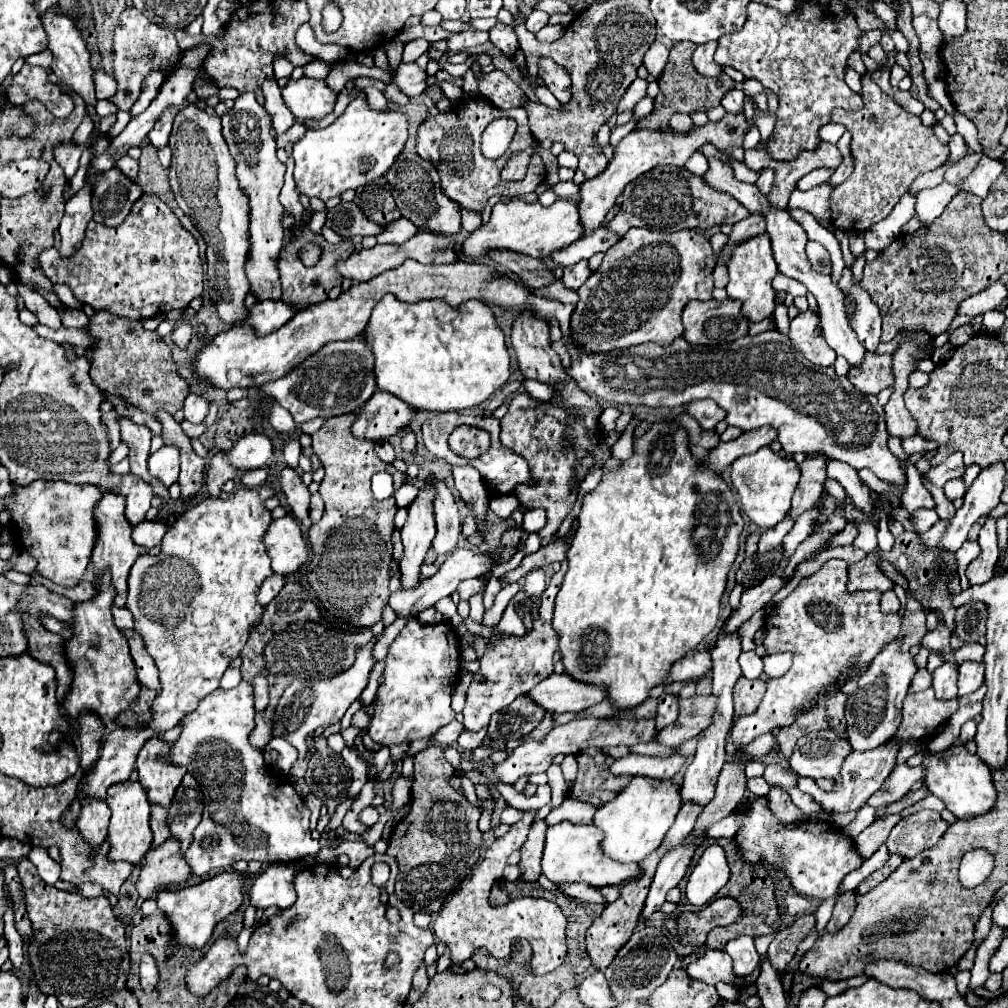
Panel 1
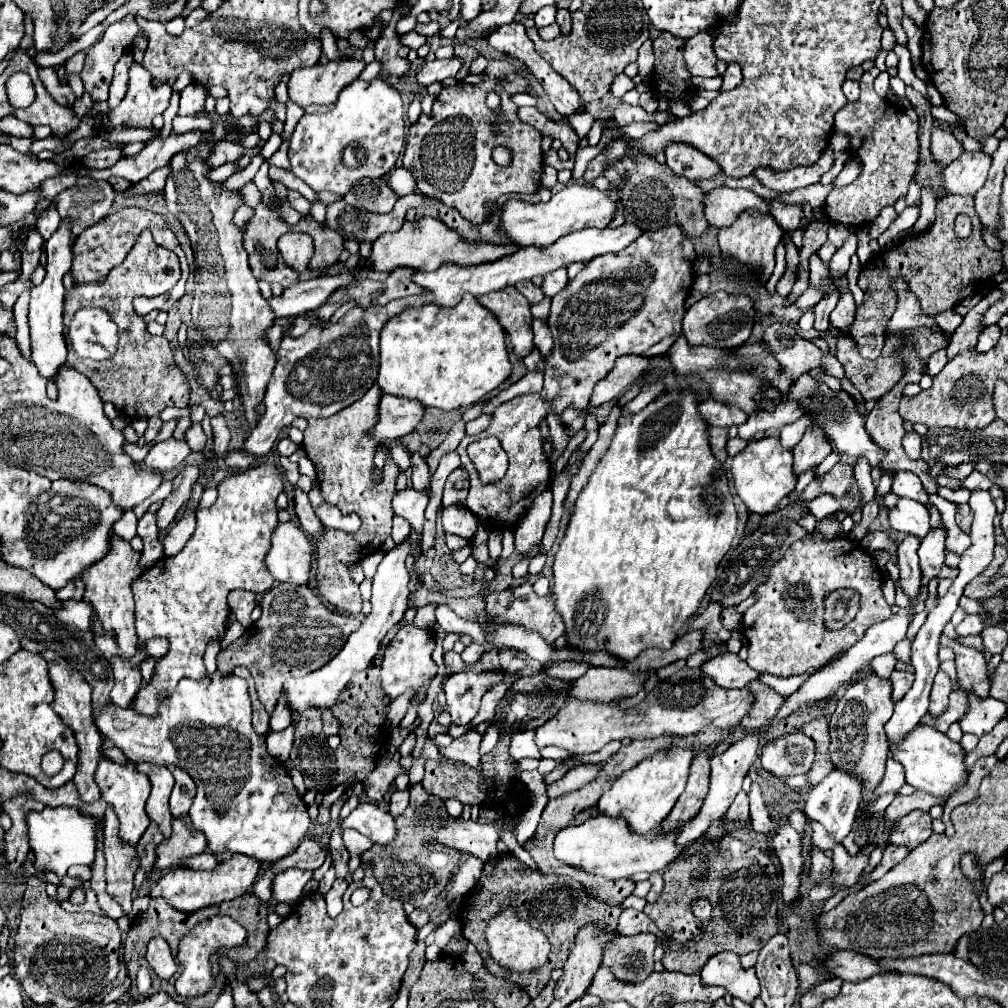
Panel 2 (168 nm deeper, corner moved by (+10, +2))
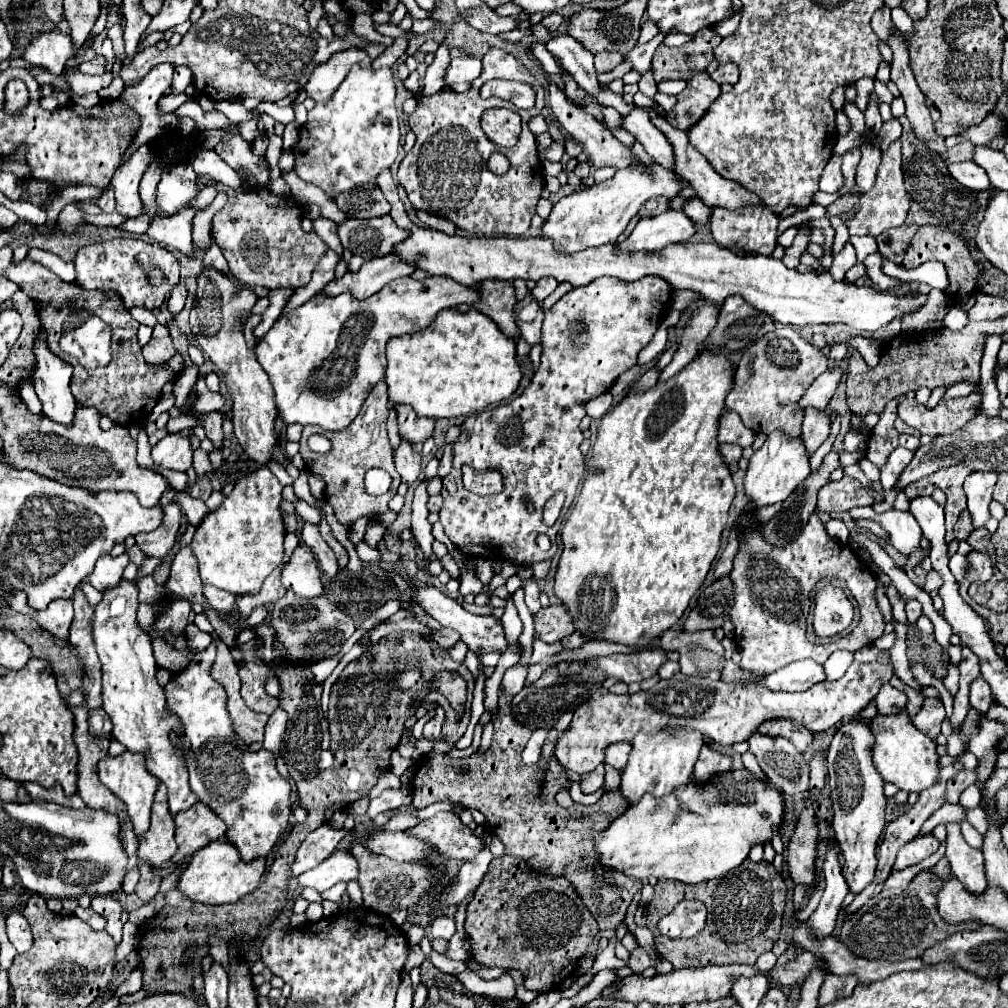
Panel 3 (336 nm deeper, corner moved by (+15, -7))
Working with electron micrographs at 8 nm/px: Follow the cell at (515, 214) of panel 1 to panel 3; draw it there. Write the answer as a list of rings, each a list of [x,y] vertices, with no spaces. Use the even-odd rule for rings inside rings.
[[[643,161],[637,165],[629,165],[625,169],[619,169],[615,177],[611,177],[603,183],[595,183],[589,189],[575,191],[567,197],[559,199],[559,203],[553,207],[551,215],[547,217],[547,221],[543,225],[541,237],[553,239],[555,249],[565,251],[565,253],[577,253],[577,251],[583,251],[589,247],[613,243],[625,231],[631,217],[639,211],[639,207],[647,199],[651,199],[651,197],[673,199],[687,185],[689,183],[683,181],[683,177],[673,167],[665,169],[657,163],[645,165]]]

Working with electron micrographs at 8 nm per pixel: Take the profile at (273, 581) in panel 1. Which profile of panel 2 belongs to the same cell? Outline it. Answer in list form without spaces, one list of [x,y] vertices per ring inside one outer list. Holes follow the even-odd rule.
[[[234,590],[230,592],[230,606],[232,606],[232,612],[236,614],[238,622],[248,628],[252,624],[250,620],[250,612],[254,610],[256,606],[256,594],[250,592],[250,590]]]

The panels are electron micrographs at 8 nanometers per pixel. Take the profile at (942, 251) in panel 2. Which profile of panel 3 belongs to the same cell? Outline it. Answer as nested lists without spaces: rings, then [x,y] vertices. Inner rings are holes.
[[[925,225],[921,227],[915,237],[911,239],[911,245],[905,253],[905,261],[903,261],[903,267],[905,269],[913,269],[913,267],[919,267],[921,263],[929,261],[929,259],[935,259],[935,261],[941,261],[945,267],[947,267],[947,275],[949,275],[949,289],[945,291],[949,297],[961,297],[961,295],[971,295],[975,293],[977,289],[977,279],[979,279],[979,267],[977,263],[971,259],[967,247],[965,247],[965,241],[959,239],[955,233],[947,231],[947,229],[941,229],[941,227],[933,227],[933,225]]]

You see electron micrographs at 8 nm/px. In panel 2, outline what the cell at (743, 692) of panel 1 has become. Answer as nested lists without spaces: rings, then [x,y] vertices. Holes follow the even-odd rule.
[[[752,680],[746,686],[750,692],[754,692],[754,708],[750,710],[750,716],[742,718],[742,730],[756,730],[766,728],[770,720],[776,716],[778,708],[784,702],[784,696],[780,696],[774,688],[762,684],[760,680]]]

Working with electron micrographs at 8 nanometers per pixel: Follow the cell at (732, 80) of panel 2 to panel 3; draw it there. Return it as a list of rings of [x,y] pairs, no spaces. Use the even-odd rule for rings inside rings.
[[[723,63],[723,65],[717,67],[715,73],[711,73],[711,79],[717,81],[717,83],[731,83],[731,85],[735,85],[737,79],[739,79],[739,69],[733,63]]]

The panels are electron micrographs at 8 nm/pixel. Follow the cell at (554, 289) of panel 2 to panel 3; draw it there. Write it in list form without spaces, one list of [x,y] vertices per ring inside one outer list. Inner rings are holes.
[[[543,277],[537,281],[537,287],[531,291],[531,297],[535,297],[537,301],[543,301],[547,295],[551,295],[557,287],[557,281],[553,277]]]

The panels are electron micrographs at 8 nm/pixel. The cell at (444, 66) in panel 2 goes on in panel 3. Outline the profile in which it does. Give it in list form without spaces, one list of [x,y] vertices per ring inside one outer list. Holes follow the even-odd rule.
[[[457,57],[451,61],[447,73],[445,73],[445,83],[461,83],[461,81],[473,81],[481,75],[483,63],[481,57]]]

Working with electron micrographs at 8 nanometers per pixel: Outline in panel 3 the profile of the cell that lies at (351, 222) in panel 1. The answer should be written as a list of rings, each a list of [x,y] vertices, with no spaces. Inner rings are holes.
[[[391,215],[377,219],[349,219],[339,225],[339,239],[343,247],[365,259],[393,253],[393,247],[405,241],[405,237],[407,233],[395,225]]]

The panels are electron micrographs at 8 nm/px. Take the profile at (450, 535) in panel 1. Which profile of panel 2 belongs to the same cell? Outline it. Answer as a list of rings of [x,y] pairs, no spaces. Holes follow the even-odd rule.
[[[412,454],[412,488],[430,496],[430,468],[420,454]]]

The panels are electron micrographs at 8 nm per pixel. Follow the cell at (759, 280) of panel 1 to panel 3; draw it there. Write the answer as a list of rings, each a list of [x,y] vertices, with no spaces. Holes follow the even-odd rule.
[[[765,205],[741,207],[741,211],[727,211],[723,207],[713,207],[713,213],[711,213],[711,233],[715,241],[719,245],[737,243],[745,253],[771,255],[771,251],[777,245],[777,225],[779,225],[779,215]]]

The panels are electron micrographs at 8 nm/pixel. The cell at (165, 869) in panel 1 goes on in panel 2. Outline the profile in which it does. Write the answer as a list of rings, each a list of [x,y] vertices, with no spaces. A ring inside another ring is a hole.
[[[190,818],[172,820],[172,836],[164,838],[156,848],[156,862],[152,872],[162,868],[182,866],[182,860],[192,858],[206,850],[206,838],[202,832],[196,832],[190,824]]]

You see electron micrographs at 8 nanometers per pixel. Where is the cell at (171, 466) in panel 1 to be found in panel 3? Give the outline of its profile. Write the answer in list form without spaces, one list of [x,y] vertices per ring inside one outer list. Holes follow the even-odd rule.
[[[167,435],[153,447],[151,457],[157,469],[187,471],[191,467],[191,457],[193,457],[191,439],[183,435]]]

